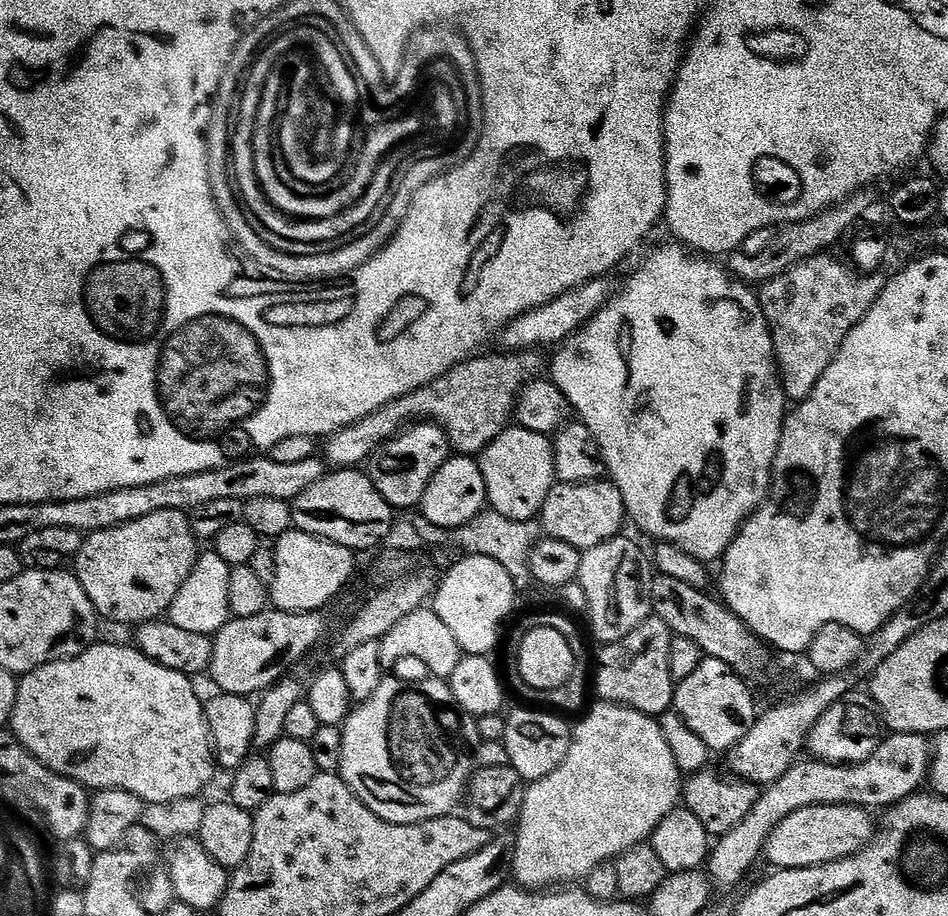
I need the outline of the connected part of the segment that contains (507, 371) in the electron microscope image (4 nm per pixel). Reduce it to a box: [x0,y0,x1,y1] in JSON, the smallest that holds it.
[322,350,546,470]

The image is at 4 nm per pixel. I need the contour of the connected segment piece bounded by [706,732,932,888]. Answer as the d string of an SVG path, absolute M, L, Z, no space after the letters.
M909 732L889 733L878 745L875 751L869 753L868 757L856 763L843 764L835 762L830 764L828 760L808 760L812 762L799 761L790 770L772 785L767 785L760 795L754 809L750 810L746 818L724 836L719 837L706 861L706 874L713 887L736 886L746 872L755 864L756 860L763 855L769 835L792 813L800 809L806 809L810 805L858 805L869 810L884 810L905 800L906 797L915 795L921 788L923 782L927 781L931 767L931 743L927 737L914 735Z

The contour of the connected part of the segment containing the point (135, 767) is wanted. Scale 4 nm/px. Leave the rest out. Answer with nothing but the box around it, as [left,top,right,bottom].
[56,642,214,805]

